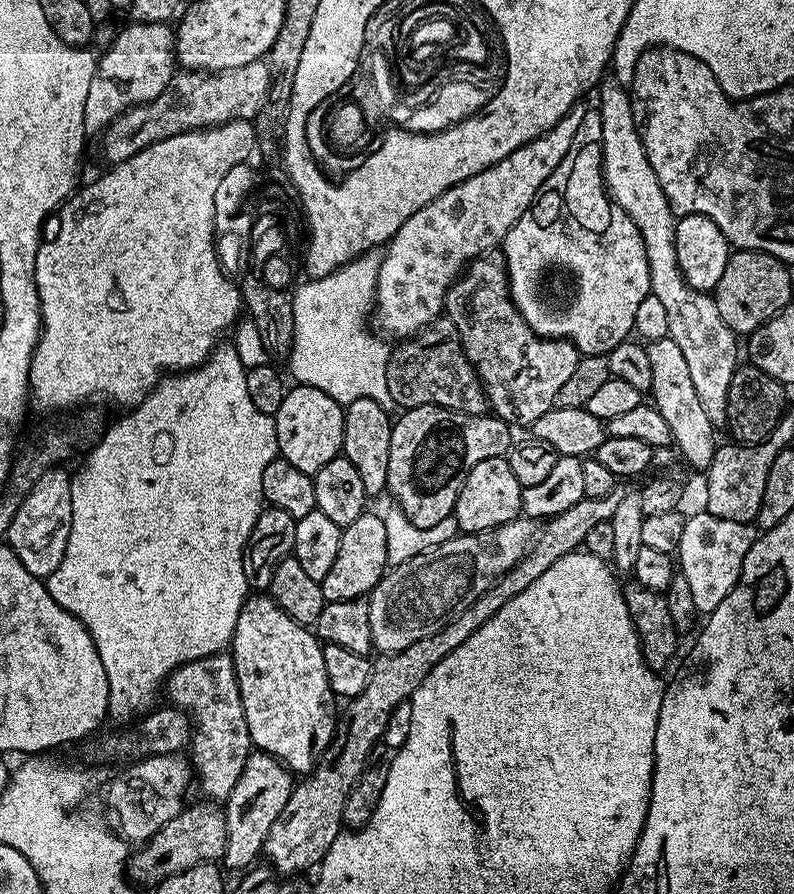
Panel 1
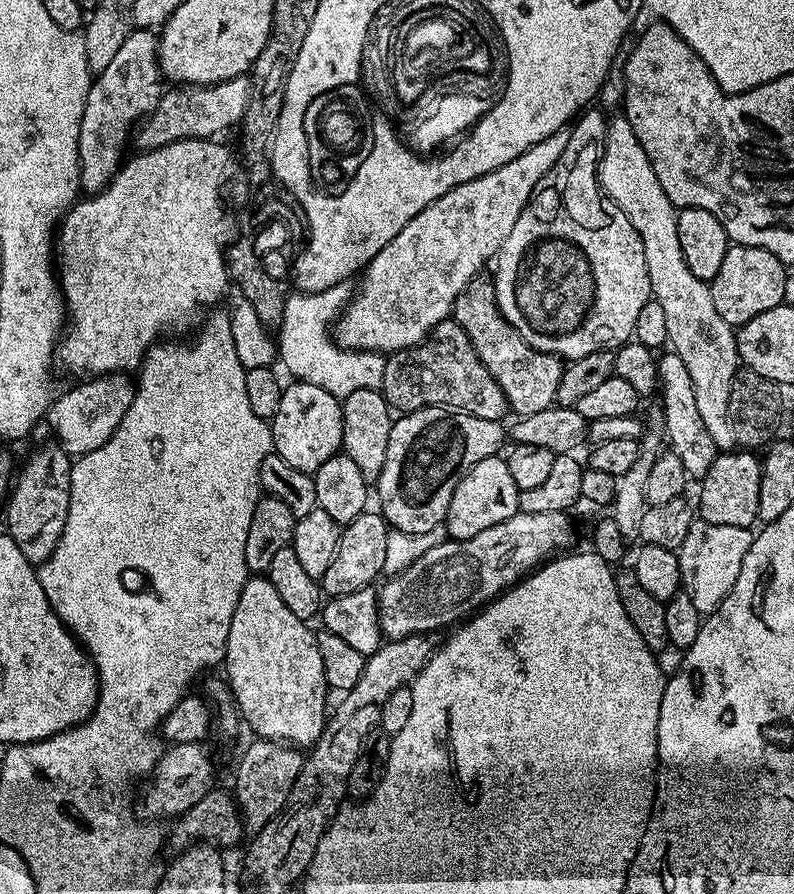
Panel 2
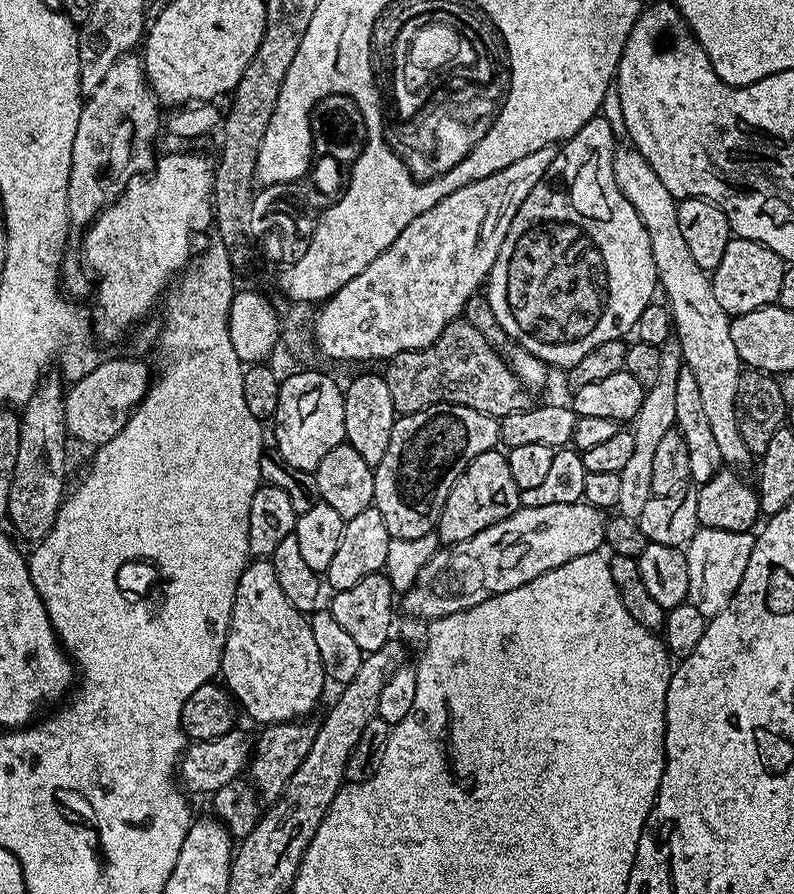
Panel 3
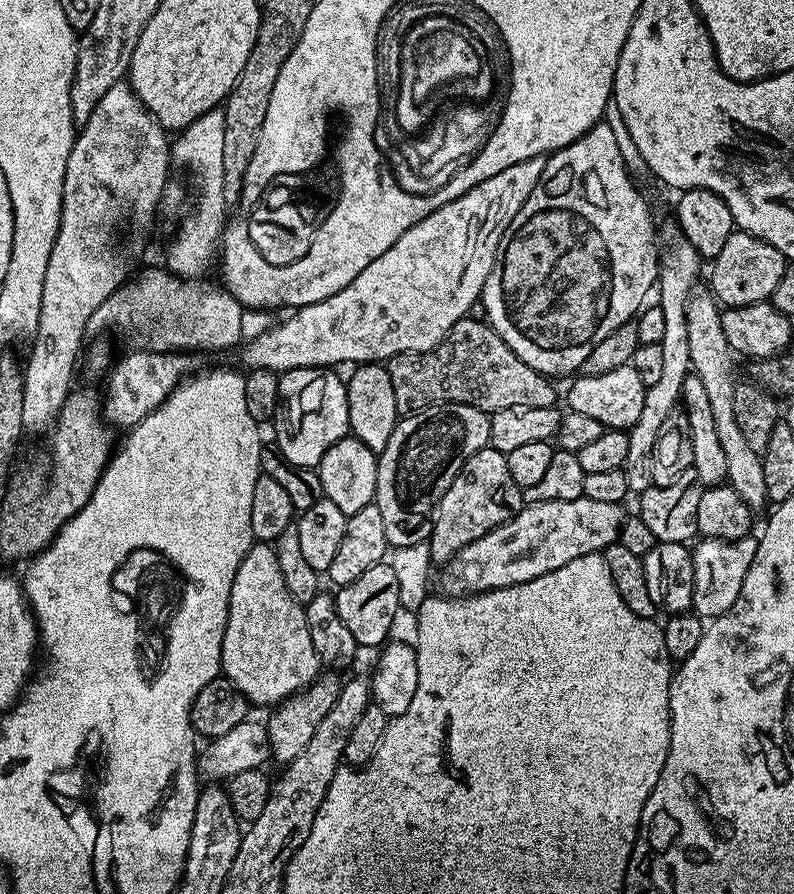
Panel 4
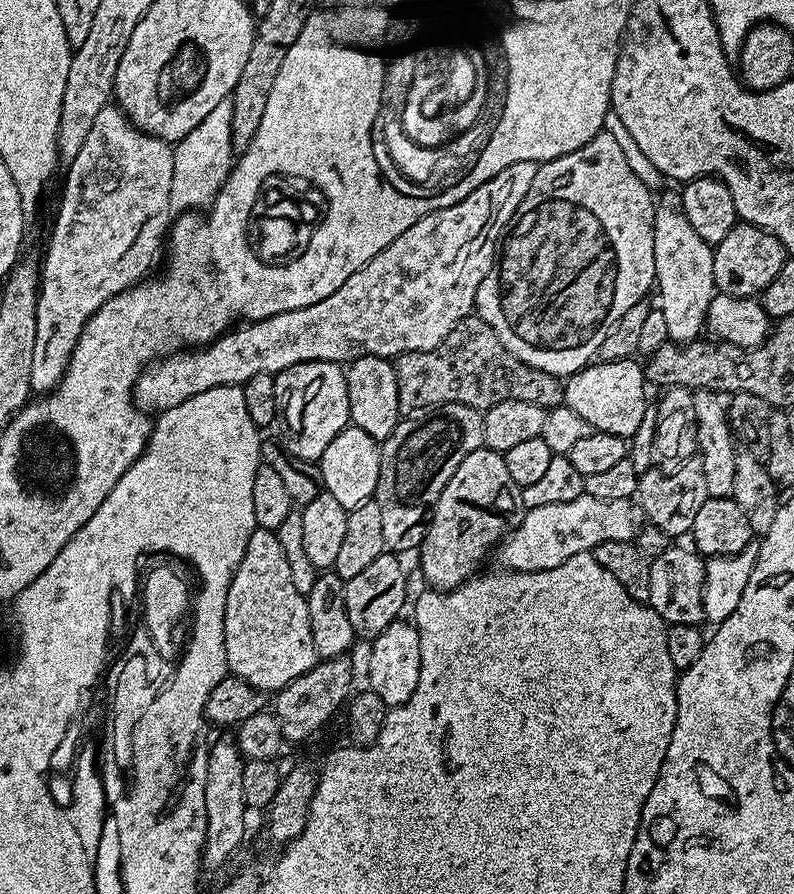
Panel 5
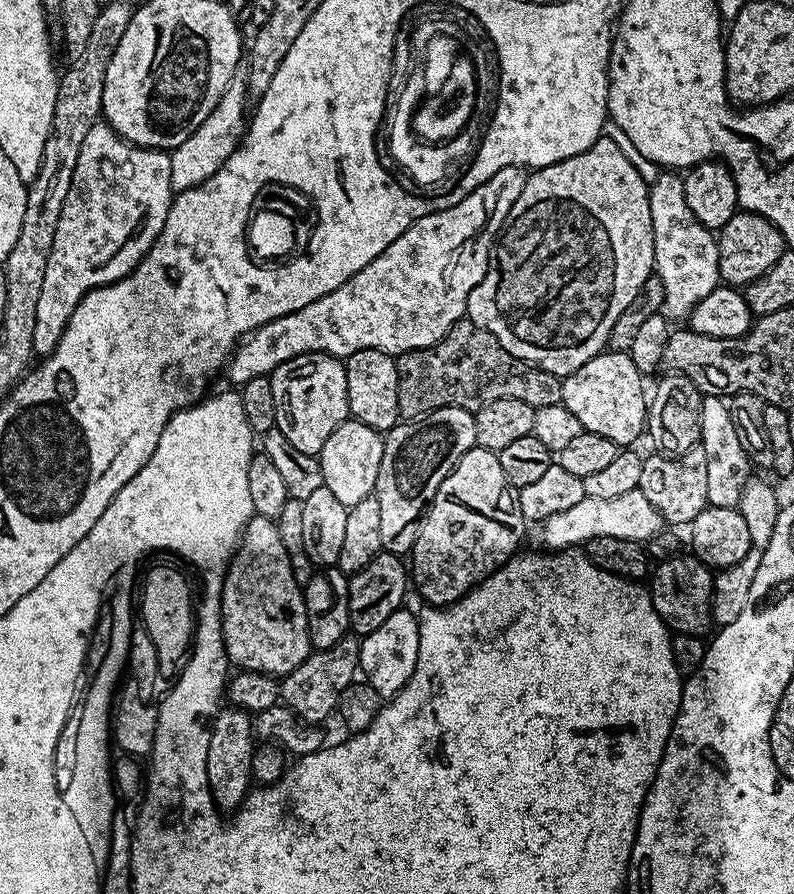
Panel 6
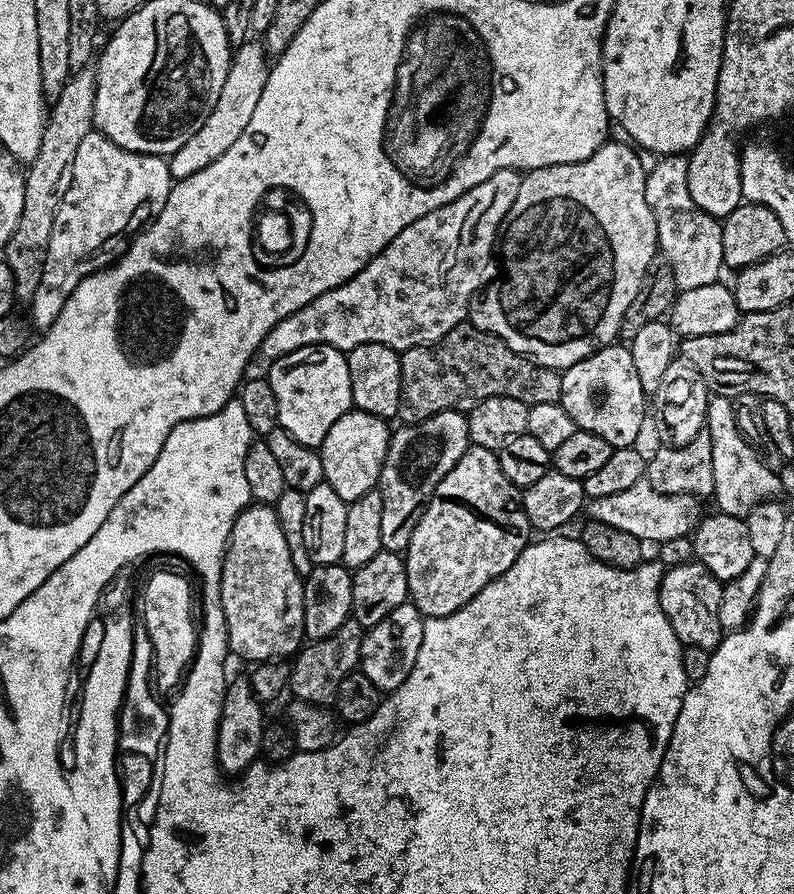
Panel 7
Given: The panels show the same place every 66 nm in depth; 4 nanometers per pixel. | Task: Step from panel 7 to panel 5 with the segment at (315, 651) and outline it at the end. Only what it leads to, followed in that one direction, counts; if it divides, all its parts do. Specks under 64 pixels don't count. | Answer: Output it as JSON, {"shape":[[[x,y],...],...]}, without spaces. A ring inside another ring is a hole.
{"shape":[[[342,655],[320,660],[309,672],[294,678],[294,682],[275,693],[274,715],[280,721],[280,735],[285,741],[310,739],[339,708],[341,711],[345,707],[353,691],[352,664],[348,659]]]}

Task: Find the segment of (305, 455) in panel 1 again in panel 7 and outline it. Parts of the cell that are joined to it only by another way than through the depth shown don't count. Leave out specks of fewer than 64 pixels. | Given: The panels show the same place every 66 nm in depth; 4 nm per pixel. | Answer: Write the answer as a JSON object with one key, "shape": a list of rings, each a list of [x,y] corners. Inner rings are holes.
{"shape":[[[315,344],[290,350],[290,354],[282,354],[267,367],[266,379],[277,398],[277,425],[304,446],[319,449],[326,434],[330,434],[330,426],[354,408],[347,355],[334,346]]]}

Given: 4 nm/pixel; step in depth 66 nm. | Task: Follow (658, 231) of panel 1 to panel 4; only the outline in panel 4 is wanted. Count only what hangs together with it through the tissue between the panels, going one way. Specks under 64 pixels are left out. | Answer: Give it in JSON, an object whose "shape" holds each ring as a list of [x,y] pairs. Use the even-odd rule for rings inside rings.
{"shape":[[[697,291],[686,306],[686,342],[690,342],[691,371],[702,378],[706,398],[710,398],[710,414],[714,414],[714,427],[718,429],[718,442],[722,442],[722,454],[726,458],[726,484],[737,492],[746,506],[759,510],[769,503],[766,494],[766,470],[761,453],[750,450],[738,422],[734,418],[734,390],[737,381],[732,380],[732,359],[734,353],[722,334],[721,309],[707,291]],[[705,292],[705,293],[704,293]]]}

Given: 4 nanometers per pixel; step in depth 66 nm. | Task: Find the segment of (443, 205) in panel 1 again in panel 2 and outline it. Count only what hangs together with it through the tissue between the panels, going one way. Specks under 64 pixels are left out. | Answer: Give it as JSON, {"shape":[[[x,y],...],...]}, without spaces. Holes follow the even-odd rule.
{"shape":[[[559,128],[550,138],[530,146],[526,154],[514,158],[514,162],[506,162],[498,170],[485,176],[474,178],[470,182],[452,188],[442,198],[438,198],[430,206],[426,206],[363,269],[359,277],[360,289],[355,289],[344,311],[340,313],[334,325],[334,339],[339,348],[349,348],[355,352],[379,352],[391,354],[419,344],[427,340],[433,330],[444,320],[452,316],[452,303],[462,294],[462,290],[476,276],[485,271],[484,263],[491,261],[500,251],[502,242],[506,242],[506,234],[514,230],[514,222],[518,222],[518,214],[528,205],[532,192],[542,182],[542,178],[562,158],[562,150],[566,150],[566,142],[570,142],[568,128]]]}

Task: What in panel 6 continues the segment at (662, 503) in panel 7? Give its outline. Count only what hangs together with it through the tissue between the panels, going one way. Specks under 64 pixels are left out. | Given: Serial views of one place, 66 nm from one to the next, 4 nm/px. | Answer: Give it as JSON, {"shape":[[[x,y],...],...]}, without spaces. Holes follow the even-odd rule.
{"shape":[[[639,488],[630,490],[630,494],[621,494],[614,498],[590,498],[584,496],[571,510],[562,510],[562,514],[550,514],[539,525],[540,540],[548,550],[572,550],[575,544],[587,545],[594,538],[626,538],[647,542],[652,536],[666,528],[665,520],[658,510],[646,500]]]}

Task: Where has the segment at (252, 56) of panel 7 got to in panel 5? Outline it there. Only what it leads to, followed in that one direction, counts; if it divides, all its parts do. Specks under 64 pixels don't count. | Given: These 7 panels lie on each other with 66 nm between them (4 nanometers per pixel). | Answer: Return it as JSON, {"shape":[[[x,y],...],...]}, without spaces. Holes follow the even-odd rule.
{"shape":[[[231,99],[218,102],[186,138],[175,141],[174,178],[170,178],[170,202],[177,213],[183,214],[193,210],[204,210],[211,205],[212,199],[220,193],[220,187],[232,173],[234,153],[230,125],[234,106]]]}

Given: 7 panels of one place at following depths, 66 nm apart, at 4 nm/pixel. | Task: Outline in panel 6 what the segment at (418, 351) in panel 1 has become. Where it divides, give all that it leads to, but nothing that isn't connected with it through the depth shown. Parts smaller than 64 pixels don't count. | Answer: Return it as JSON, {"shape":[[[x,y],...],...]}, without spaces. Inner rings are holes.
{"shape":[[[470,319],[459,320],[453,328],[439,340],[435,348],[419,348],[404,352],[396,357],[398,366],[398,410],[405,421],[418,420],[439,408],[464,408],[467,412],[476,413],[482,406],[490,402],[498,402],[498,398],[518,398],[518,402],[526,402],[530,407],[538,409],[542,406],[554,406],[564,403],[562,398],[561,377],[542,370],[537,364],[528,364],[522,358],[514,358],[494,334],[480,328]]]}

